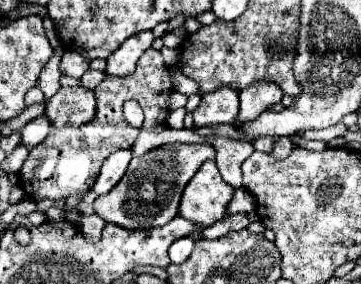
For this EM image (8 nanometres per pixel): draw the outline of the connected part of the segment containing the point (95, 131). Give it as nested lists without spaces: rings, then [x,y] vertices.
[[[148,48],[142,54],[132,78],[106,76],[94,92],[96,92],[96,102],[98,102],[94,122],[90,122],[88,126],[80,126],[80,128],[64,126],[60,128],[60,134],[56,132],[50,134],[42,144],[30,150],[30,156],[20,170],[20,184],[32,200],[44,200],[44,198],[62,200],[70,196],[82,196],[96,182],[104,160],[112,152],[120,148],[130,148],[134,144],[138,136],[138,128],[130,126],[124,118],[122,106],[126,100],[136,100],[142,106],[144,110],[142,128],[144,130],[158,132],[158,130],[168,128],[166,118],[170,114],[170,94],[174,92],[174,88],[172,88],[170,70],[164,64],[162,54],[154,48]]]

